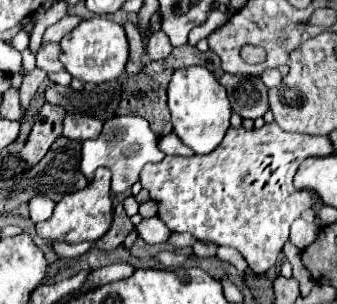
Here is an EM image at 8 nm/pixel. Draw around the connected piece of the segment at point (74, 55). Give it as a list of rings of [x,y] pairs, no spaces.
[[[93,16],[89,20],[83,20],[75,30],[71,30],[69,34],[63,36],[61,48],[63,48],[61,60],[65,64],[65,70],[73,78],[79,78],[79,80],[91,82],[91,84],[115,80],[119,74],[125,72],[125,64],[127,64],[127,56],[129,56],[129,44],[127,44],[123,26],[119,26],[117,22],[107,20],[103,16]]]

